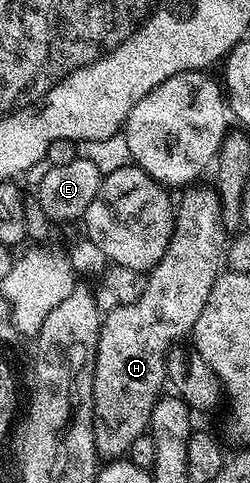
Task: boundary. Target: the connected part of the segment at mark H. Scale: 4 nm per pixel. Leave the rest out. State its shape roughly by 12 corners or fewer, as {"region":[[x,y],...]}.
{"region":[[185,187],[137,301],[100,321],[97,457],[127,457],[226,264],[219,193]]}

